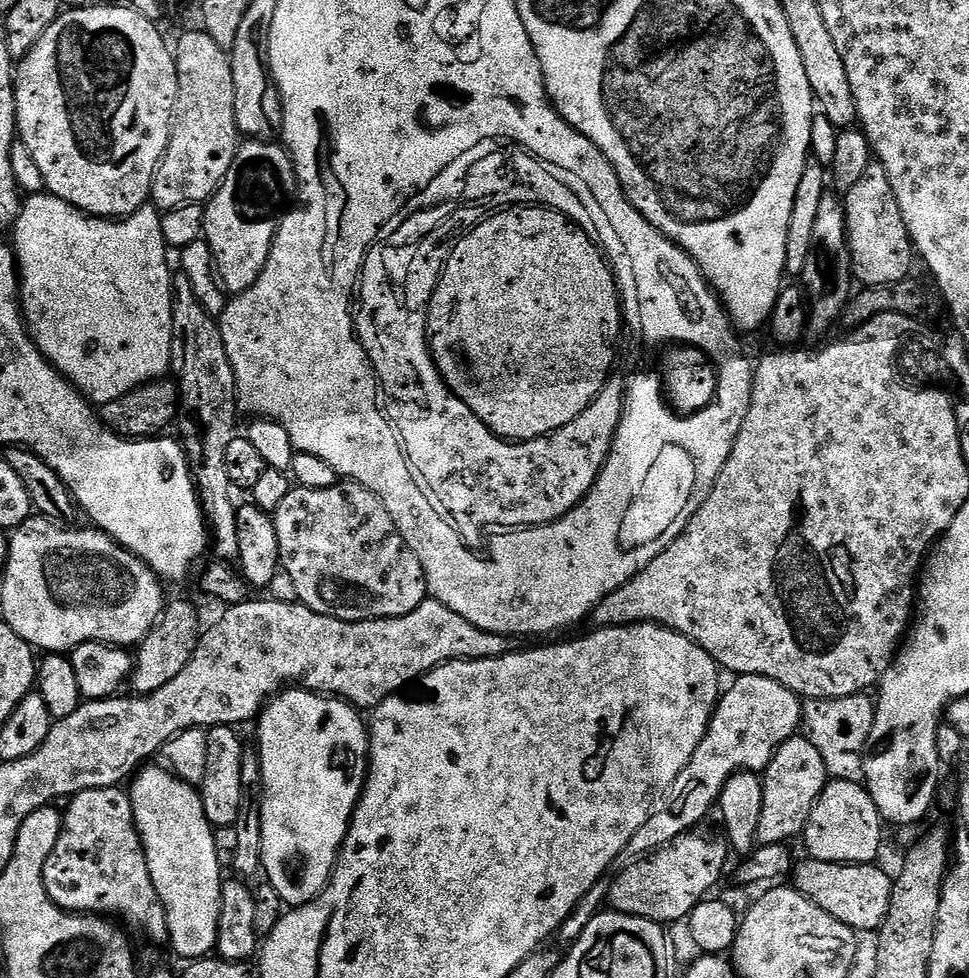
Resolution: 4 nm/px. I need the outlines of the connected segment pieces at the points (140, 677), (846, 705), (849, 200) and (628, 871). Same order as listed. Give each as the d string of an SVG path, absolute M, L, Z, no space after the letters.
M169 599L152 631L146 634L135 649L130 677L131 691L136 694L153 692L166 686L170 678L178 678L178 674L182 674L182 669L186 667L186 662L190 662L201 635L202 623L200 624L195 606L188 600Z
M868 694L803 701L802 735L814 750L818 750L818 754L822 754L822 762L826 762L831 779L859 781L863 777L868 735L874 726L875 713L876 705Z
M872 162L864 177L855 183L850 191L843 193L842 199L846 210L853 277L864 286L886 286L909 279L913 275L912 239L906 230L906 222L902 222L898 198L894 198L894 190L881 164Z
M696 830L686 832L666 847L628 862L632 864L610 880L606 900L611 911L646 918L661 926L669 926L675 920L687 921L694 906L698 906L719 882L724 863L730 857L730 849L719 835L699 836L698 833Z

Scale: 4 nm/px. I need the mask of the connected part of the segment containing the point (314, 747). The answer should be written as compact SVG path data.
M292 686L273 696L258 717L255 727L262 770L262 799L258 804L262 818L260 863L262 872L268 875L267 883L278 890L285 905L299 906L316 899L336 868L336 857L344 845L352 811L368 774L369 725L360 716L363 715L345 700Z

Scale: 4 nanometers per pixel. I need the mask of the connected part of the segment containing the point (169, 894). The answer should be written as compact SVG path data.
M144 766L139 769L131 777L130 785L127 789L129 798L132 800L133 820L136 823L140 840L144 846L146 854L146 862L149 864L150 878L154 882L154 890L156 897L159 898L160 904L165 910L165 922L168 924L167 943L172 943L172 948L178 955L184 959L184 962L193 962L202 960L213 955L216 939L218 938L218 914L220 913L220 886L222 883L222 870L218 866L218 850L214 850L214 829L212 823L206 818L206 810L202 806L202 798L199 791L193 785L187 784L185 780L180 779L175 772L167 767L159 766L160 768L148 768L152 766Z

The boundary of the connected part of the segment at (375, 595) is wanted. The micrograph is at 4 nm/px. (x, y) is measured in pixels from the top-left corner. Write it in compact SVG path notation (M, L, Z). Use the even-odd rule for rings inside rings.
M337 482L333 488L310 490L293 487L274 514L280 566L294 581L299 603L318 614L346 622L398 618L415 610L428 596L424 571L418 558L406 546L394 518L370 490L360 484Z

